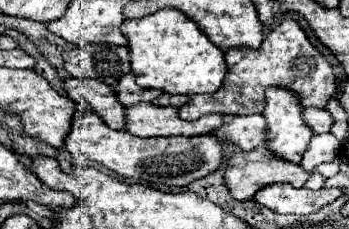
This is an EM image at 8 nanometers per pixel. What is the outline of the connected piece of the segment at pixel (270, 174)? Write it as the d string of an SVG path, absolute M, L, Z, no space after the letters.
M258 146L250 152L236 150L236 152L226 156L224 182L226 182L230 196L234 200L250 200L254 196L254 192L258 192L264 186L276 184L276 182L286 182L286 184L294 184L294 188L302 188L306 184L308 176L310 176L310 172L302 170L296 164L290 164L290 162L284 162L284 160L274 160L274 156L270 156L270 152L266 152L264 146Z

